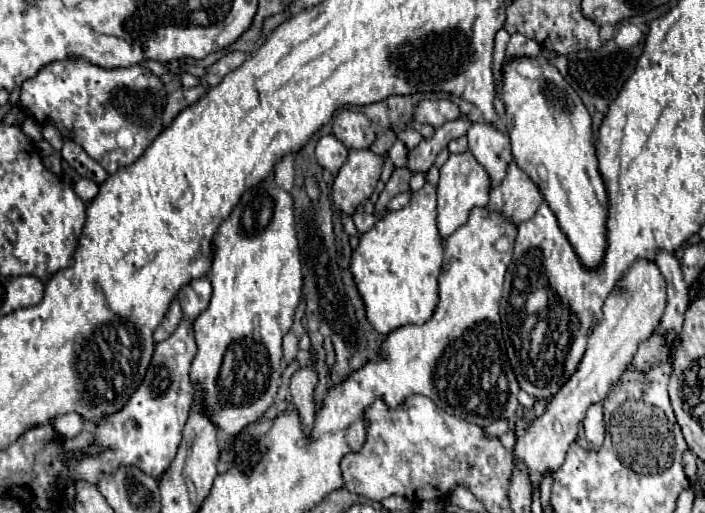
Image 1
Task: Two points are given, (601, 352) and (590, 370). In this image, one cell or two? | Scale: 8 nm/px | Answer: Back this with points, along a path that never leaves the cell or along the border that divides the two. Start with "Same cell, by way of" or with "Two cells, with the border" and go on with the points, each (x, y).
Same cell, by way of (589, 365)

